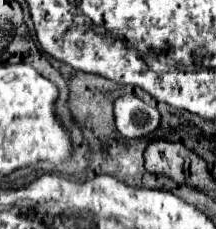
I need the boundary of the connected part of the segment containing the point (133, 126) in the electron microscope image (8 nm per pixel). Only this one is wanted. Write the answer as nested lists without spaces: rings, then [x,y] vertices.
[[[121,95],[115,101],[115,125],[123,137],[147,137],[161,127],[161,113],[135,95]]]

